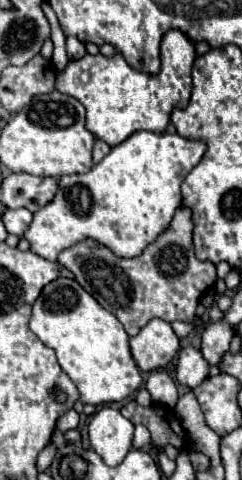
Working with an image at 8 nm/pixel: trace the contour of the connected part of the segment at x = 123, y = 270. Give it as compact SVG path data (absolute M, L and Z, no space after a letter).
M181 206L177 208L169 228L159 234L157 240L153 240L137 258L115 258L107 246L95 246L91 240L83 240L59 252L59 264L71 270L75 280L105 310L119 318L129 336L135 336L151 318L163 318L167 322L191 322L196 316L199 298L215 284L215 264L197 260L191 236L191 210Z

